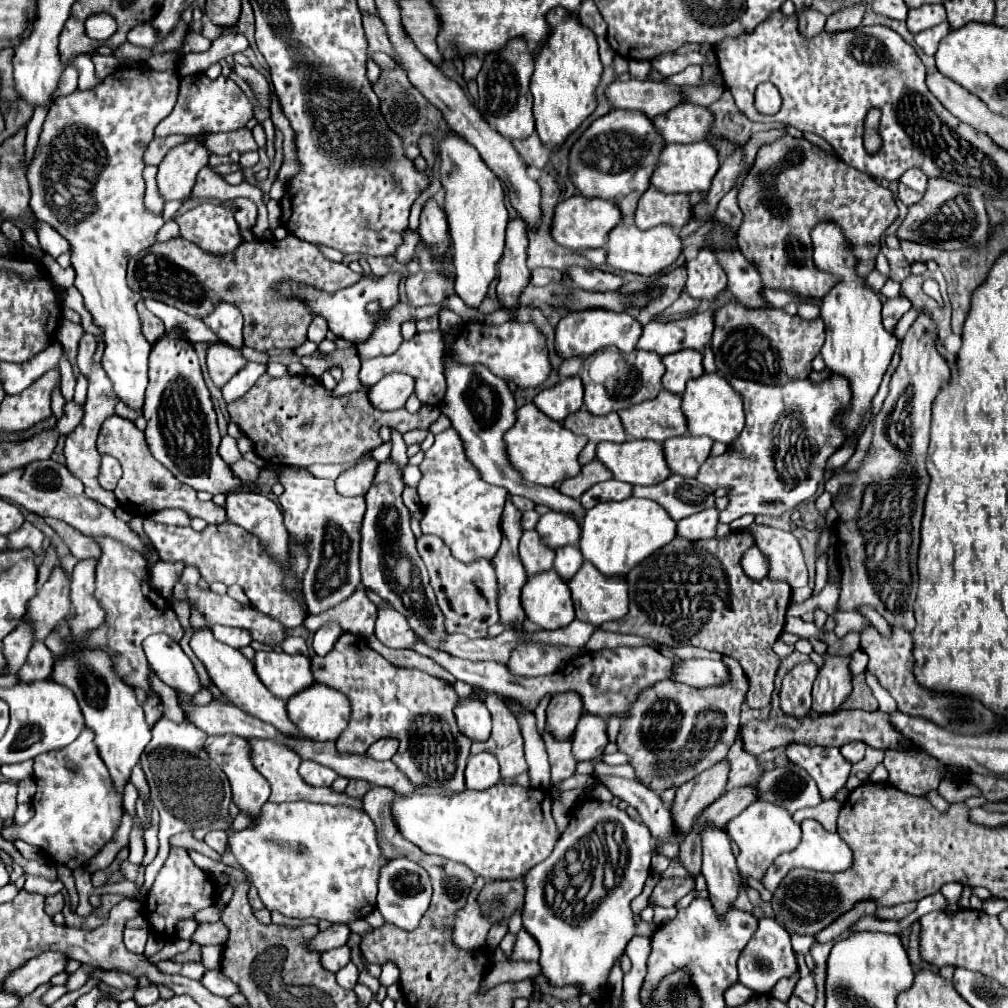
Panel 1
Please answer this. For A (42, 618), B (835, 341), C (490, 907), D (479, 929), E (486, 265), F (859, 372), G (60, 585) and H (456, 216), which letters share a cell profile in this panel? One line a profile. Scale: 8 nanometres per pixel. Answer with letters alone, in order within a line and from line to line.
A G
B F
C
D
E H

